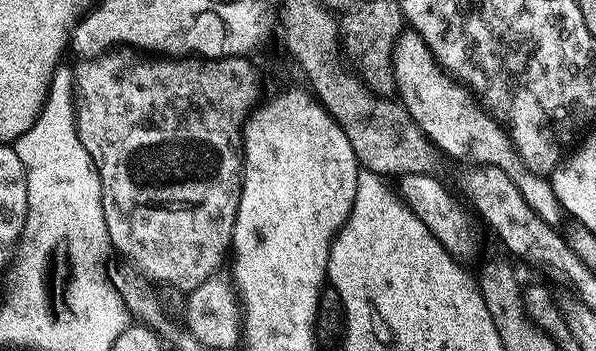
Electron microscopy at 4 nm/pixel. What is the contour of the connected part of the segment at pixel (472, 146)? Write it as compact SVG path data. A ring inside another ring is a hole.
M402 30L395 38L391 51L391 70L394 73L396 96L420 131L440 152L450 156L471 156L481 165L504 170L528 206L543 221L549 224L562 216L555 191L547 177L537 176L522 165L505 128L494 119L467 89L451 79L434 61L424 38L413 30Z

